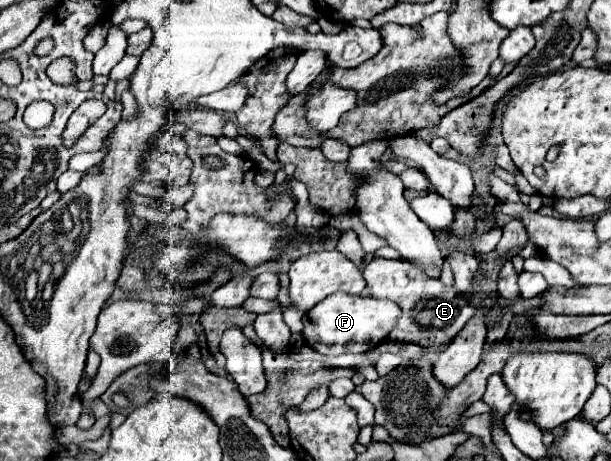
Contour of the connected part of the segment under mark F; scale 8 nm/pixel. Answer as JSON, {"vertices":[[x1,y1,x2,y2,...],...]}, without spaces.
{"vertices":[[334,293,304,315,304,339,322,355,364,353,388,339,398,317,400,307,394,301]]}

